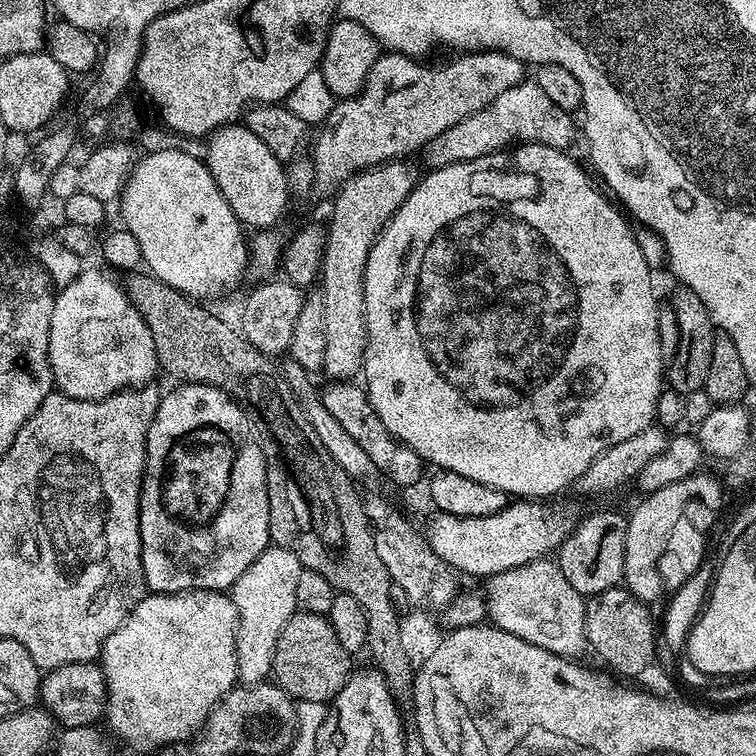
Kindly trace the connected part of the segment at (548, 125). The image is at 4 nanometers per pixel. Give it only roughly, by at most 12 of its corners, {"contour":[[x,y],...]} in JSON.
{"contour":[[523,80],[427,145],[441,168],[515,144],[567,149],[573,117]]}

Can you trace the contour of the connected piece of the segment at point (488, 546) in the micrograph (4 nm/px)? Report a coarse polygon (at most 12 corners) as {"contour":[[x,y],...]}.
{"contour":[[520,498],[498,514],[433,515],[426,544],[487,578],[551,557],[577,517]]}

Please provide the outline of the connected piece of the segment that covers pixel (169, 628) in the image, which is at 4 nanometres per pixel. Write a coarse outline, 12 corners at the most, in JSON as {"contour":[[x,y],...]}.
{"contour":[[224,592],[148,594],[106,638],[106,720],[195,737],[237,683]]}

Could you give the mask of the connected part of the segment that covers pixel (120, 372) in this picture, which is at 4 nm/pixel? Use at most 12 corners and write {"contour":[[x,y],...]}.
{"contour":[[107,271],[55,295],[57,391],[104,400],[160,368],[150,328]]}

